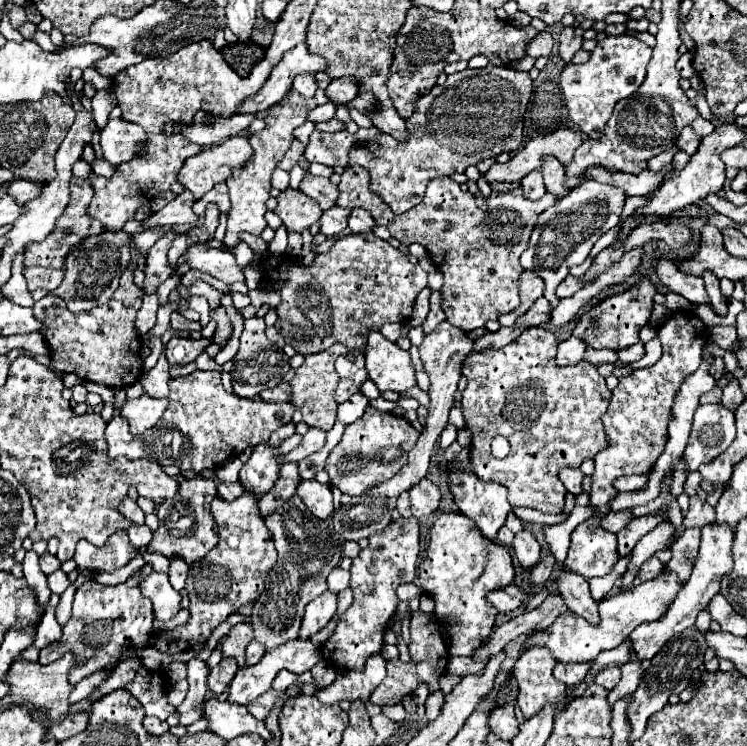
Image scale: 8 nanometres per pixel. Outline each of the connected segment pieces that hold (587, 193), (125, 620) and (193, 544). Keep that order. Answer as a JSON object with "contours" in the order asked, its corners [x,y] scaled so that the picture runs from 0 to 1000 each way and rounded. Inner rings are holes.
{"contours":[[[[784,243],[782,248],[766,253],[758,264],[747,267],[744,275],[739,275],[723,288],[720,302],[715,304],[715,312],[710,318],[710,328],[699,339],[696,353],[701,361],[718,363],[728,374],[731,379],[728,398],[734,401],[739,414],[750,403],[744,398],[744,385],[760,369],[760,358],[779,355],[787,347],[790,334],[801,323],[801,318],[830,299],[835,269],[838,269],[835,253],[809,248],[801,243]]],[[[203,757],[190,760],[187,773],[174,773],[163,784],[153,787],[139,787],[129,779],[115,779],[110,787],[102,790],[99,795],[99,814],[96,814],[96,827],[94,832],[83,840],[83,857],[80,862],[70,862],[59,870],[54,870],[54,889],[64,891],[83,881],[86,875],[99,875],[102,883],[102,897],[94,899],[94,918],[102,918],[107,910],[112,910],[120,902],[134,899],[145,889],[155,886],[163,873],[169,873],[169,862],[177,859],[177,870],[190,870],[195,859],[201,857],[203,849],[203,808],[190,800],[185,790],[185,779],[195,773],[195,768],[203,765]],[[134,832],[134,835],[126,835]]],[[[273,639],[246,642],[238,650],[238,666],[230,666],[228,672],[220,672],[209,680],[214,706],[198,731],[198,741],[209,739],[225,749],[241,744],[252,757],[270,749],[292,728],[292,706],[281,690],[281,672],[286,666],[289,666],[289,647],[284,642]]]]}

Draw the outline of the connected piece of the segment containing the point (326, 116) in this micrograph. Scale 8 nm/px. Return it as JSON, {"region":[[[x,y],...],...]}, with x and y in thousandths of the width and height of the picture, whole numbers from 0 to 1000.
{"region":[[[436,138],[436,141],[423,143],[418,151],[412,151],[410,160],[418,162],[418,165],[431,165],[431,162],[442,162],[447,157],[447,151],[450,151],[450,141]]]}

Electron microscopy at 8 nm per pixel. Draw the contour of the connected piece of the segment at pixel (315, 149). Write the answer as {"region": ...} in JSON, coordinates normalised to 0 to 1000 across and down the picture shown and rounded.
{"region":[[[420,176],[410,194],[407,210],[415,218],[431,218],[439,224],[463,224],[466,221],[466,202],[477,192],[477,184],[466,176],[455,178],[434,178]]]}

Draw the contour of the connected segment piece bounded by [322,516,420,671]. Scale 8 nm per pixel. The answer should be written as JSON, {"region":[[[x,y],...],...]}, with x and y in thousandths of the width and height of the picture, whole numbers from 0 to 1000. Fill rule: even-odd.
{"region":[[[556,693],[522,698],[522,704],[501,714],[493,725],[495,731],[471,749],[469,760],[469,790],[474,795],[471,811],[455,824],[447,851],[434,862],[431,878],[436,891],[447,897],[487,897],[487,889],[495,878],[506,878],[514,865],[517,835],[525,830],[533,798],[530,787],[544,779],[557,779],[560,768],[561,700]]]}

